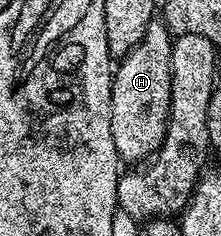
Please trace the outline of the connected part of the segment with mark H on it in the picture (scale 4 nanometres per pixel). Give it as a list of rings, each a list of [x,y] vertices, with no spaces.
[[[154,18],[150,22],[146,34],[142,34],[142,38],[138,42],[138,46],[134,46],[134,50],[130,50],[125,56],[119,57],[118,63],[115,65],[112,74],[112,93],[110,94],[110,134],[114,134],[114,150],[119,154],[121,161],[140,160],[136,162],[144,162],[155,156],[156,152],[162,146],[164,136],[168,133],[168,115],[170,114],[170,90],[172,89],[172,42],[173,37],[170,35],[167,26],[160,18]]]

